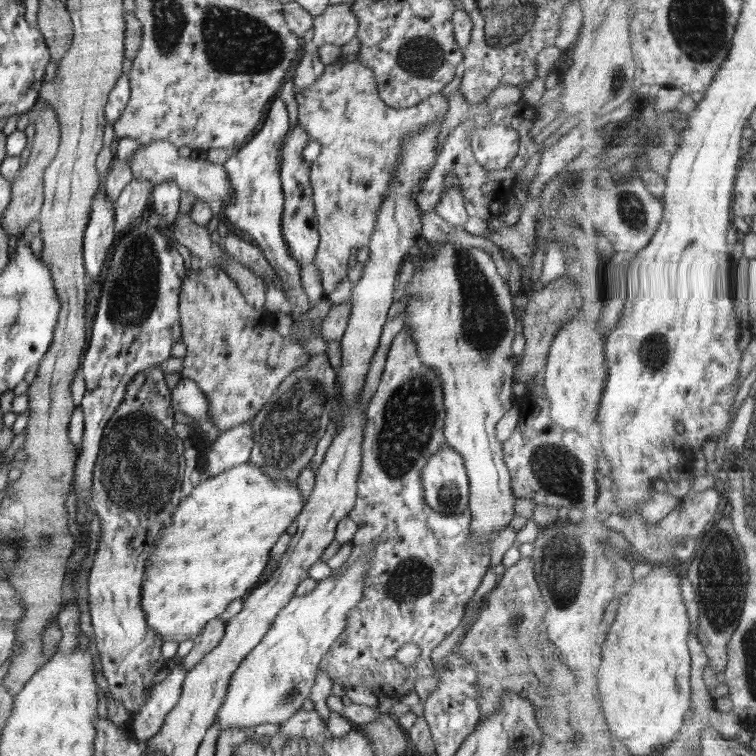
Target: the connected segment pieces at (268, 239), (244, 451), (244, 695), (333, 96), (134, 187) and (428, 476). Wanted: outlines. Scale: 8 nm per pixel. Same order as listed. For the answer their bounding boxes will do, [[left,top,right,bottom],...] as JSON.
[[219,96,314,322],[202,420,254,478],[216,554,372,733],[292,58,448,294],[114,178,154,235],[422,444,469,513]]

